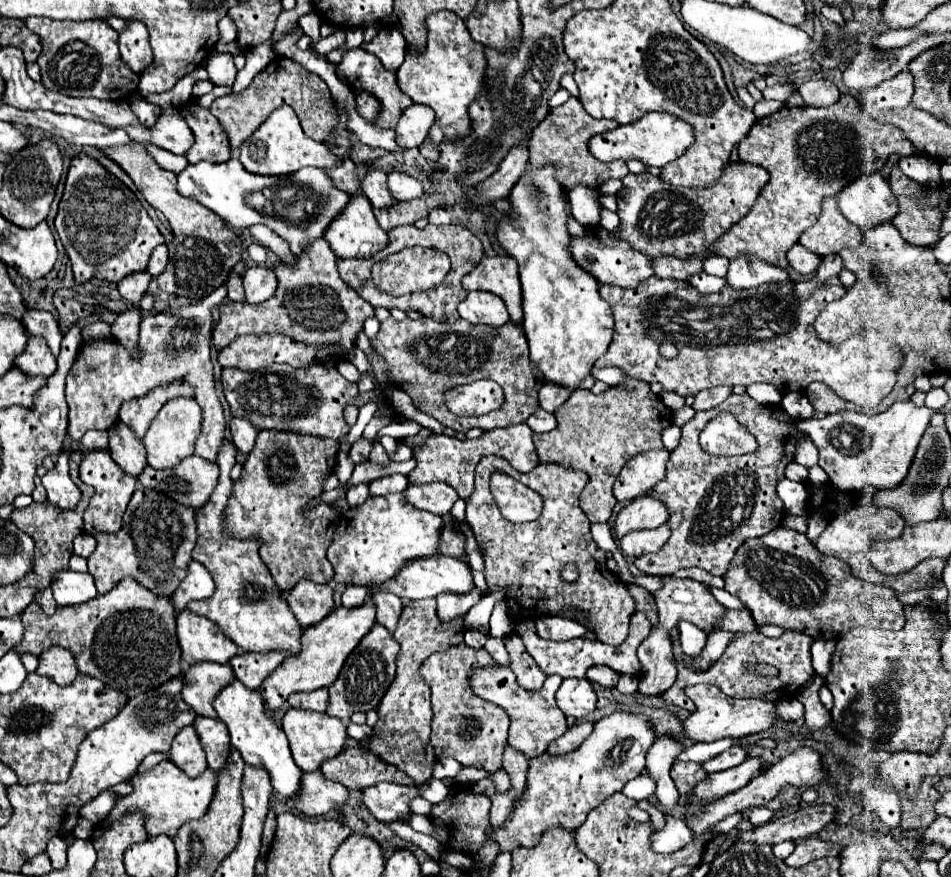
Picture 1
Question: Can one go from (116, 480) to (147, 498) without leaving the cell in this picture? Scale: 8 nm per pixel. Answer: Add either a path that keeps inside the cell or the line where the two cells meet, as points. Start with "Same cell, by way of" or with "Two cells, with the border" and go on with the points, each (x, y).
Two cells, with the border (93, 534), (100, 532), (116, 533), (121, 529), (123, 515), (139, 483)

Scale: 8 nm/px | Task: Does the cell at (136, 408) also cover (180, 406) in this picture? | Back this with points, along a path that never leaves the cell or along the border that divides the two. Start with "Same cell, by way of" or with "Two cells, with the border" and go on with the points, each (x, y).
Two cells, with the border (144, 436), (147, 433), (147, 429), (151, 426), (151, 421), (153, 421), (155, 415), (157, 415), (160, 408), (169, 399), (180, 396), (194, 397)

